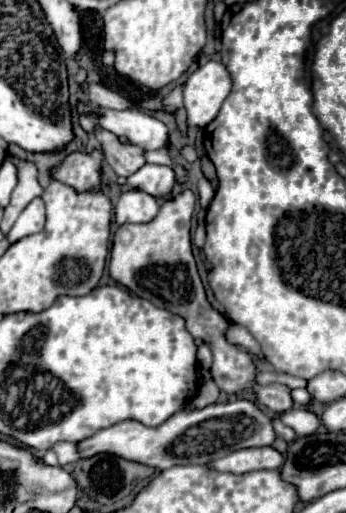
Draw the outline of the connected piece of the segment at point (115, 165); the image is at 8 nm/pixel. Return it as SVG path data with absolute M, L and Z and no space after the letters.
M94 128L92 134L100 142L106 162L110 164L110 168L118 176L126 178L126 176L134 174L142 164L146 164L142 148L126 144L126 142L120 142L118 136L114 136L112 132L108 132L104 128Z

